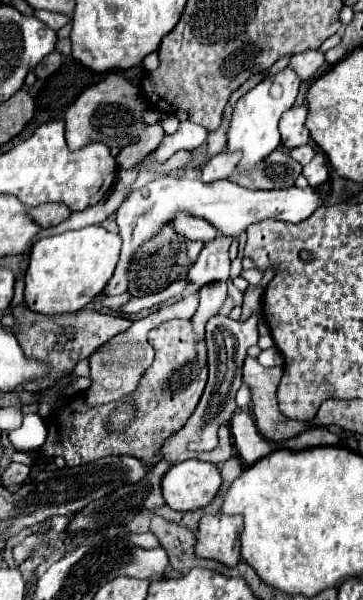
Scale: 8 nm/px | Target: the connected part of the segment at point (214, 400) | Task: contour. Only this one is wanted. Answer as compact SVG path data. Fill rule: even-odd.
M214 315L206 323L206 345L208 345L208 383L200 397L200 403L184 429L174 433L168 443L162 447L162 459L170 459L172 465L196 457L202 451L212 451L218 443L216 433L222 423L228 423L236 411L236 391L242 385L242 365L246 359L248 347L258 341L258 315L252 315L248 321L240 323L224 315Z

